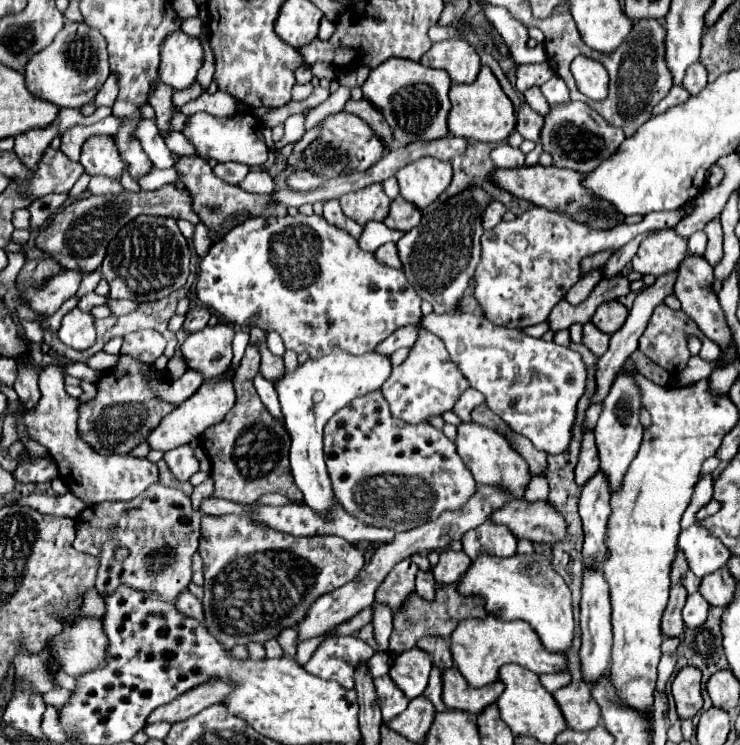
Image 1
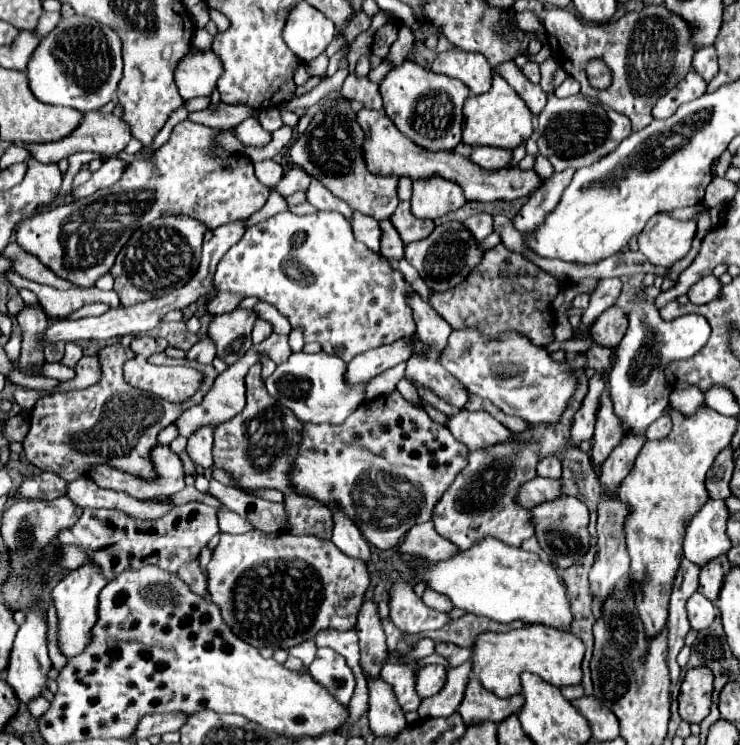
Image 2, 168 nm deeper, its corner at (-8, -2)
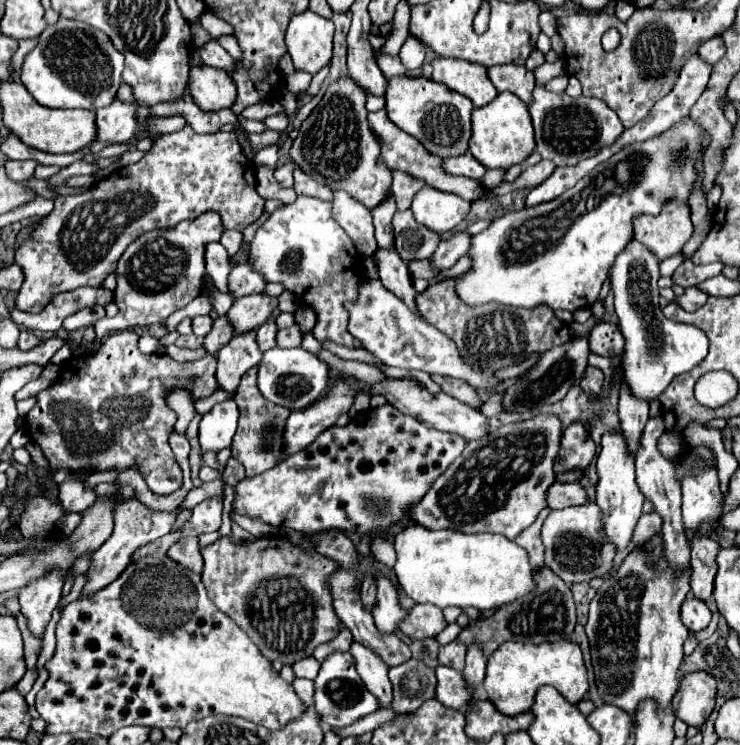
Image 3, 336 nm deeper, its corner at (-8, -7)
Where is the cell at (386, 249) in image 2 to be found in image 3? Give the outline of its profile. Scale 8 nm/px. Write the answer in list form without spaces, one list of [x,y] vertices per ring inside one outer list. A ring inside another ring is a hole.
[[[392,195],[384,203],[380,203],[376,209],[372,209],[374,227],[376,227],[376,243],[378,243],[378,247],[388,247],[390,251],[394,249],[394,239],[392,239],[394,213],[396,213],[396,203],[394,203]]]

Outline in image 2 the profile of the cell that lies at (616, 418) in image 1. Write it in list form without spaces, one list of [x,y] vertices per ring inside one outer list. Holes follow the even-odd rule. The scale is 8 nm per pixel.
[[[636,290],[636,304],[626,314],[628,330],[622,342],[614,348],[614,366],[610,372],[610,398],[616,414],[622,418],[624,432],[636,430],[640,434],[662,416],[668,406],[670,390],[666,386],[666,366],[674,360],[688,360],[698,354],[710,338],[710,324],[698,316],[688,314],[676,320],[662,320],[654,302],[646,300],[646,290]]]

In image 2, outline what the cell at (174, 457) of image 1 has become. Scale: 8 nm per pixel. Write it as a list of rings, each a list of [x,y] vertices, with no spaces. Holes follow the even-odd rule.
[[[202,426],[188,438],[188,454],[194,460],[194,464],[200,464],[204,468],[212,466],[212,446],[214,446],[214,432],[216,426]]]

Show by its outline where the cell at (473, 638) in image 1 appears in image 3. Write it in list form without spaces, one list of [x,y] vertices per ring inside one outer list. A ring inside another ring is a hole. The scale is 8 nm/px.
[[[508,641],[502,643],[488,657],[484,689],[488,693],[488,699],[494,703],[494,707],[500,709],[504,715],[518,715],[522,711],[528,711],[534,703],[536,689],[542,685],[552,685],[572,705],[584,699],[588,691],[586,667],[582,661],[582,651],[574,641],[540,643],[540,645]]]

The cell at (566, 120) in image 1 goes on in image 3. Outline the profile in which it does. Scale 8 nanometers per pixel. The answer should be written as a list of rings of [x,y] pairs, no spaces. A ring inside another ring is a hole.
[[[536,85],[534,101],[528,107],[528,111],[534,123],[536,151],[542,155],[542,159],[556,163],[556,167],[576,165],[582,159],[598,155],[600,149],[616,143],[616,139],[624,131],[618,115],[612,109],[608,109],[602,99],[584,97],[584,95],[574,99],[568,97],[566,93],[556,95],[546,91],[544,85]]]

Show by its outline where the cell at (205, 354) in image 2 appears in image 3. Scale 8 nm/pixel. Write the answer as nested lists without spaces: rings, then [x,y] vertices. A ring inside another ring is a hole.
[[[218,317],[218,319],[214,319],[212,331],[204,337],[204,345],[202,345],[202,347],[204,347],[210,355],[216,355],[230,339],[232,339],[232,327],[226,323],[224,317]]]

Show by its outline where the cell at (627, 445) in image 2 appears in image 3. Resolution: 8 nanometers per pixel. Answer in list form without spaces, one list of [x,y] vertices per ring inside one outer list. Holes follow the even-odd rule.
[[[622,385],[618,409],[620,409],[620,423],[622,423],[624,439],[628,439],[628,451],[636,455],[636,447],[640,447],[640,431],[644,431],[644,425],[648,421],[648,403],[634,399],[628,387]]]

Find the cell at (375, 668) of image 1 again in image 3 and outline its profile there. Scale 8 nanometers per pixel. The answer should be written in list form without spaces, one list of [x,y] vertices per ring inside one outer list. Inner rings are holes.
[[[450,623],[450,625],[440,633],[440,635],[436,635],[436,641],[438,641],[440,647],[444,647],[444,645],[452,643],[452,641],[456,639],[458,633],[460,633],[460,627],[456,627],[456,623]]]

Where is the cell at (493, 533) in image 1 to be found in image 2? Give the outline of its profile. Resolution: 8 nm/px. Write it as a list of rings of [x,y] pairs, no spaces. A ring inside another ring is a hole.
[[[512,434],[510,442],[494,444],[488,448],[478,448],[468,452],[468,464],[458,472],[454,482],[438,500],[432,522],[436,532],[456,544],[460,550],[472,546],[480,538],[494,536],[510,546],[520,546],[522,540],[534,534],[530,508],[516,500],[520,486],[536,478],[536,464],[540,462],[540,446],[536,442],[526,442]]]

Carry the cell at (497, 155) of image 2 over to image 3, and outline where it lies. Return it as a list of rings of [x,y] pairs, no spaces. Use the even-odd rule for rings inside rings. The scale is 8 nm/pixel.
[[[470,153],[444,159],[444,169],[450,175],[466,175],[470,179],[482,179],[486,173],[486,167],[480,167],[480,163],[476,163],[476,159],[472,159]]]

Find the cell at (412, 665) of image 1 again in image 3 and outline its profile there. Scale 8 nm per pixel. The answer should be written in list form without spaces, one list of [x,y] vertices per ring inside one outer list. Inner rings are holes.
[[[436,667],[436,679],[438,679],[438,685],[436,685],[436,699],[444,705],[444,707],[450,707],[450,709],[462,709],[472,693],[468,689],[468,683],[464,681],[462,673],[460,671],[454,671],[450,667]]]

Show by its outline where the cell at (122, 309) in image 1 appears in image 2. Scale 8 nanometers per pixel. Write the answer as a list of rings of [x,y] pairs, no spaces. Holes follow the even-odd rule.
[[[6,272],[6,278],[16,288],[32,290],[48,318],[66,318],[68,314],[72,314],[74,310],[78,310],[78,308],[82,308],[84,304],[90,304],[90,302],[104,302],[110,308],[120,306],[118,294],[114,290],[104,292],[104,290],[98,290],[96,286],[58,290],[58,288],[52,288],[52,286],[46,286],[46,284],[26,280],[26,278],[18,276],[16,272]]]

